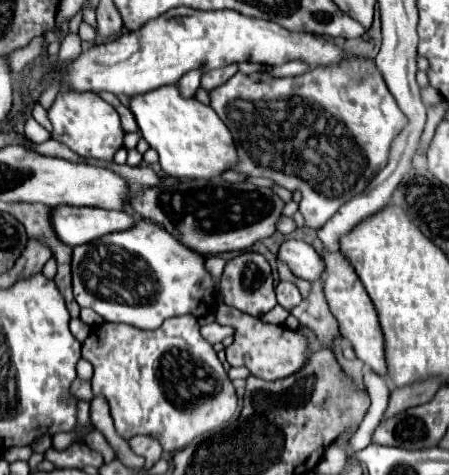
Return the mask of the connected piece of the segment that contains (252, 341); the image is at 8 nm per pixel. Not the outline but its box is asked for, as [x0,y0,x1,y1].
[215,305,311,381]

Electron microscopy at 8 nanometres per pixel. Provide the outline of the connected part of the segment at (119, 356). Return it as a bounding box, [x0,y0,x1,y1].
[81,315,241,453]

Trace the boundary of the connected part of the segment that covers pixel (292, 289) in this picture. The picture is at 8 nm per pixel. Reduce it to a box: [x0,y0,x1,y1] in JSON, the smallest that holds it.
[275,281,301,309]

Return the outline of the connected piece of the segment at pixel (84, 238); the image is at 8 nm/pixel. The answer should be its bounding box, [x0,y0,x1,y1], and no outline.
[51,205,135,247]

